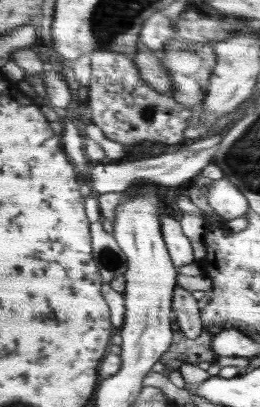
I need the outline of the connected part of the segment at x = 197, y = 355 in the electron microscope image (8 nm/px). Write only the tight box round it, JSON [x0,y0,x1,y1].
[167,328,218,369]

